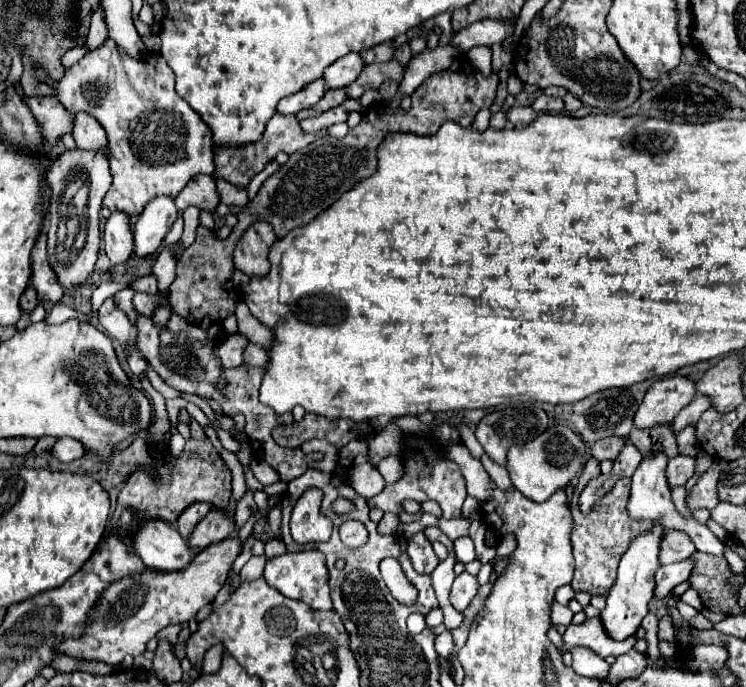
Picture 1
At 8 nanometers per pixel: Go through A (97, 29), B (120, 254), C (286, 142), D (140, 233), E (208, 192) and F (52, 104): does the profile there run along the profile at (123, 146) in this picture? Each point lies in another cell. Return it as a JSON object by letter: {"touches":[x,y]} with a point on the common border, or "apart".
{"A":{"touches":[99,45]},"B":{"touches":[123,214]},"C":{"touches":[213,161]},"D":{"touches":[150,200]},"E":{"touches":[189,180]},"F":{"touches":[63,105]}}

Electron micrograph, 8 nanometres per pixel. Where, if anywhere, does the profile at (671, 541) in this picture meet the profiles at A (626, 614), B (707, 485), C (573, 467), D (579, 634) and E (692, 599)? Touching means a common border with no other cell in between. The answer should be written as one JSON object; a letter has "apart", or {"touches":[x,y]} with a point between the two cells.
{"A":{"touches":[660,548]},"B":"apart","C":"apart","D":"apart","E":"apart"}

